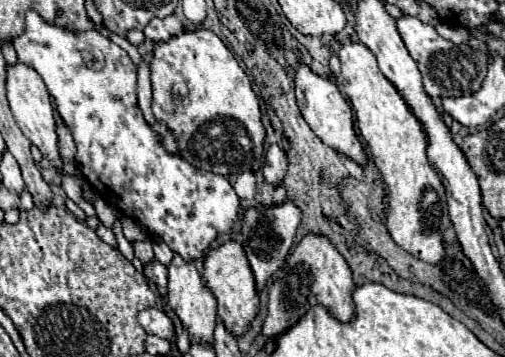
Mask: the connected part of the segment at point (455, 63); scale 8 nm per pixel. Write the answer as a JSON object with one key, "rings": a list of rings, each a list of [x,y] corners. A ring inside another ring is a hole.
{"rings":[[[401,17],[397,19],[397,29],[401,33],[401,39],[407,45],[409,55],[415,59],[421,75],[423,75],[423,83],[425,83],[425,91],[431,97],[461,97],[461,95],[469,95],[475,93],[477,89],[481,89],[483,81],[485,81],[485,73],[489,69],[489,59],[483,51],[479,51],[477,47],[471,47],[467,43],[451,43],[443,37],[437,35],[435,27],[421,23],[417,17]]]}

